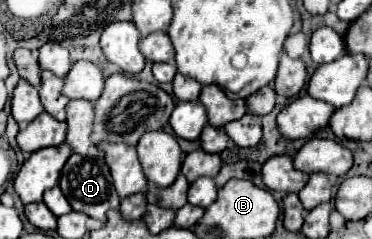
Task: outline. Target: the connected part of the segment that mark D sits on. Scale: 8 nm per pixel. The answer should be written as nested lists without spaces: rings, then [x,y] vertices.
[[[71,154],[67,164],[61,170],[61,178],[59,178],[59,188],[65,194],[65,198],[69,200],[71,208],[77,212],[85,212],[87,216],[105,222],[107,220],[107,210],[109,208],[119,208],[119,196],[113,188],[111,182],[111,174],[109,168],[105,164],[103,158],[85,158],[79,154]]]

